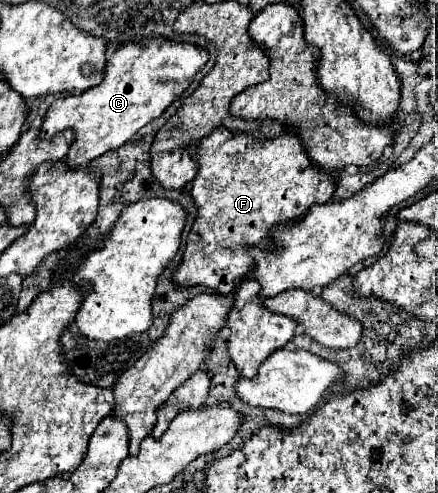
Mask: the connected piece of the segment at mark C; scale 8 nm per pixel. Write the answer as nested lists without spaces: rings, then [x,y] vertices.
[[[144,37],[138,43],[136,41],[124,43],[122,49],[114,51],[114,55],[108,59],[106,77],[100,85],[96,85],[88,91],[82,91],[80,95],[68,95],[68,97],[62,97],[52,103],[52,107],[48,109],[48,113],[44,117],[40,137],[50,139],[56,133],[72,127],[76,139],[68,151],[70,155],[66,157],[66,163],[72,169],[84,169],[90,161],[104,155],[106,151],[122,147],[144,125],[148,125],[150,121],[160,117],[172,105],[172,101],[176,101],[190,87],[194,75],[200,71],[200,67],[206,65],[206,61],[208,61],[208,51],[194,43],[182,43],[182,41],[172,41],[172,39],[164,39],[164,37]]]

